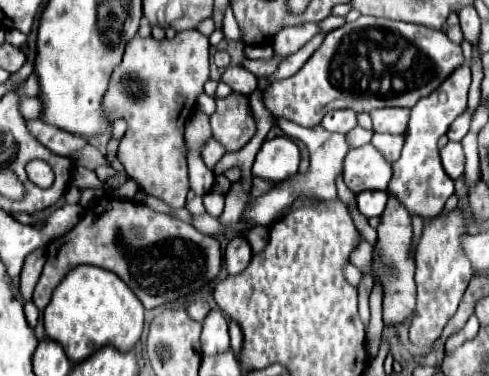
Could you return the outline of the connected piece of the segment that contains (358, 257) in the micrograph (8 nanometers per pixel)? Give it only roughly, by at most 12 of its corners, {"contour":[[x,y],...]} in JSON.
{"contour":[[361,238],[351,254],[351,264],[371,278],[373,248]]}

